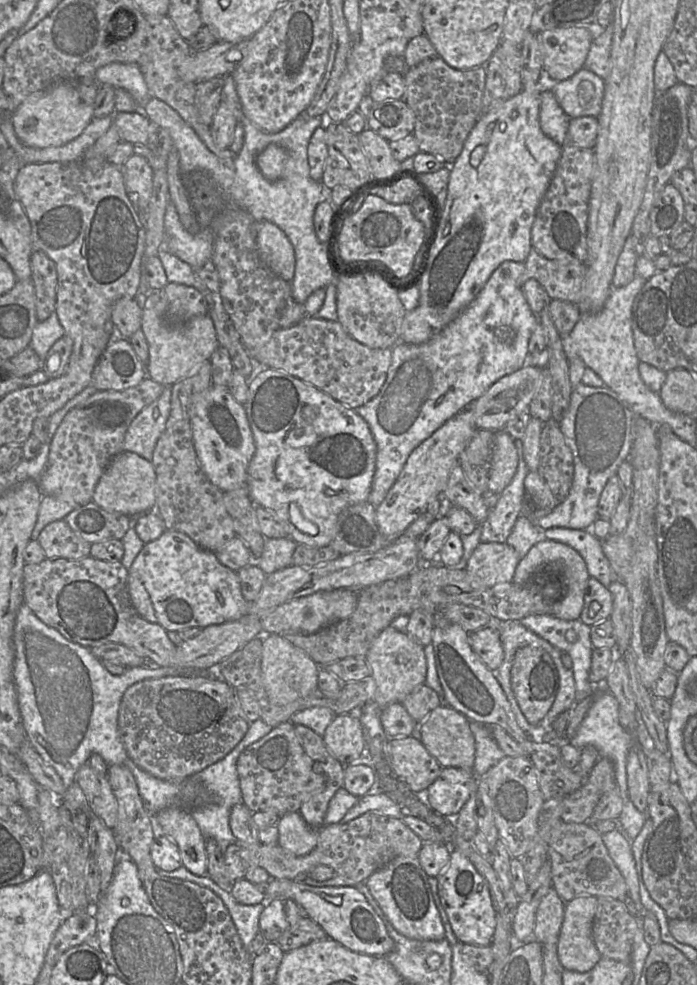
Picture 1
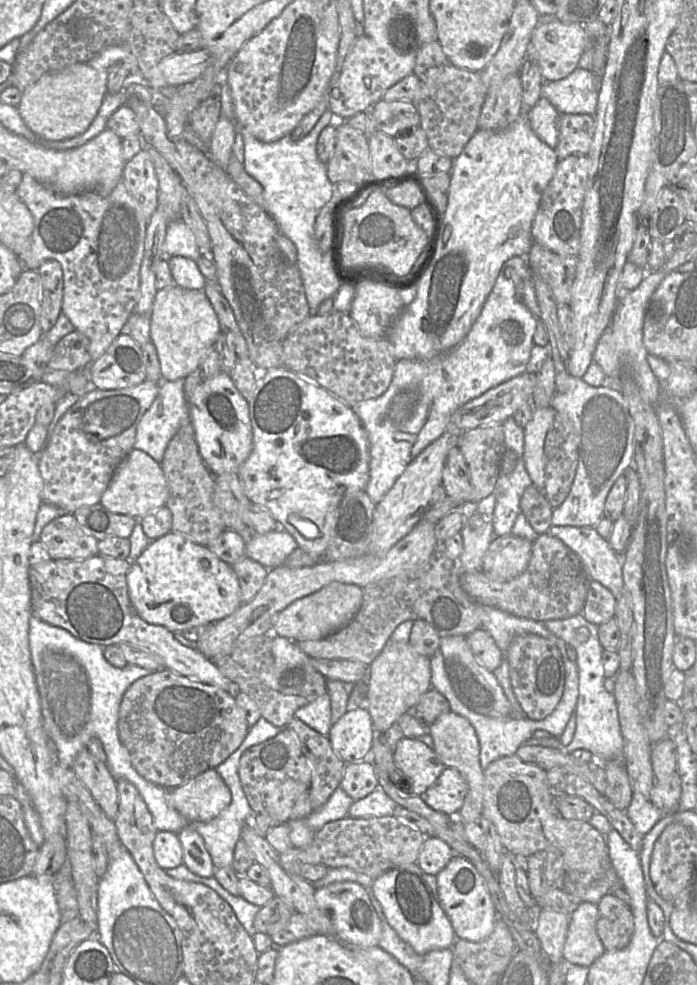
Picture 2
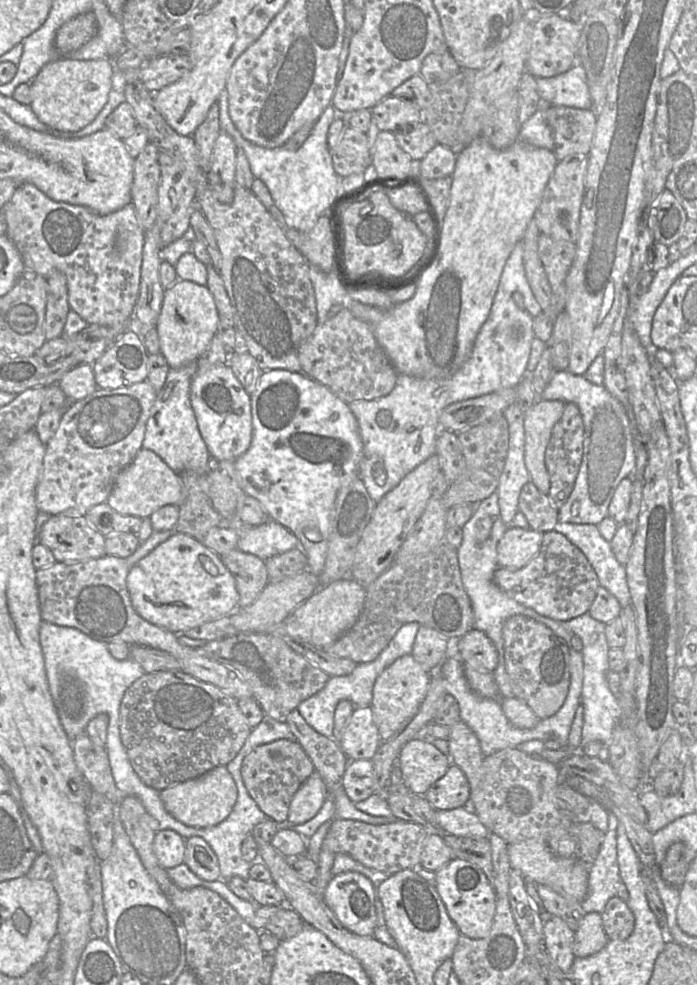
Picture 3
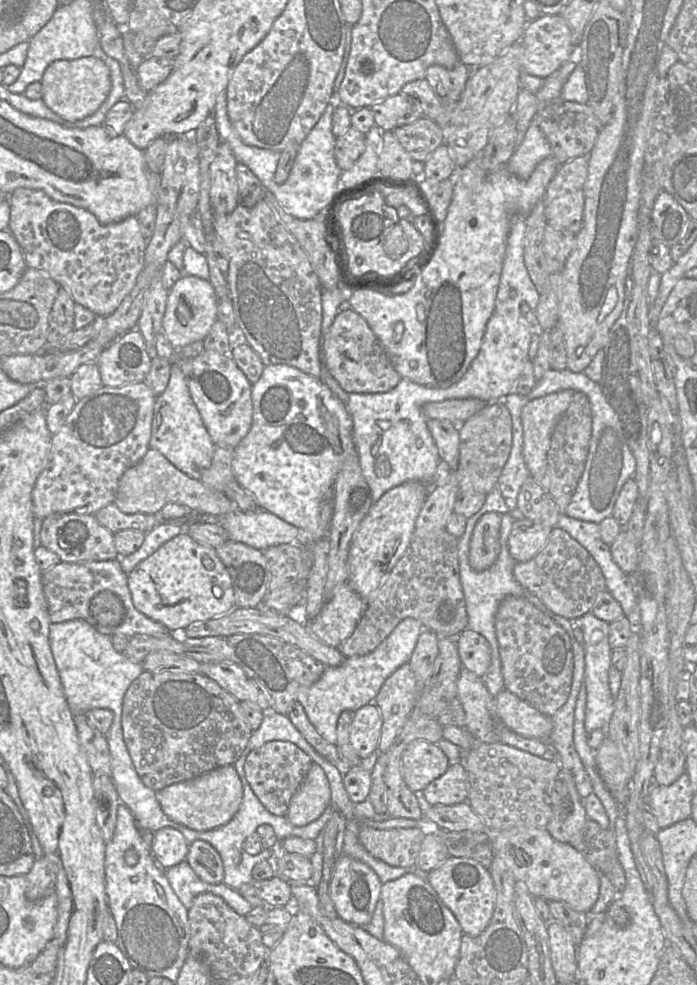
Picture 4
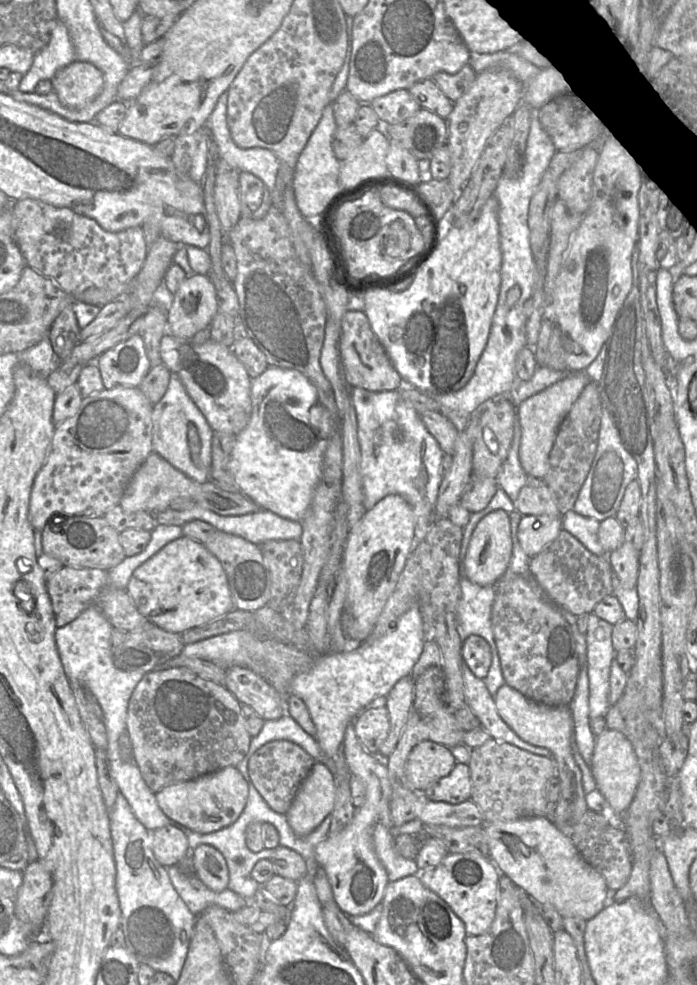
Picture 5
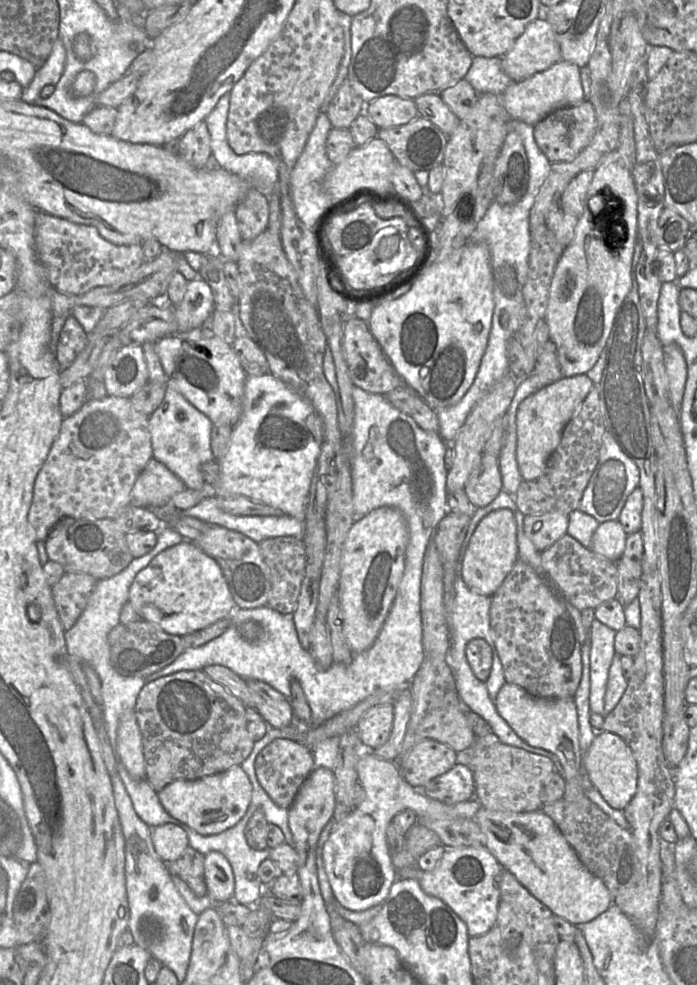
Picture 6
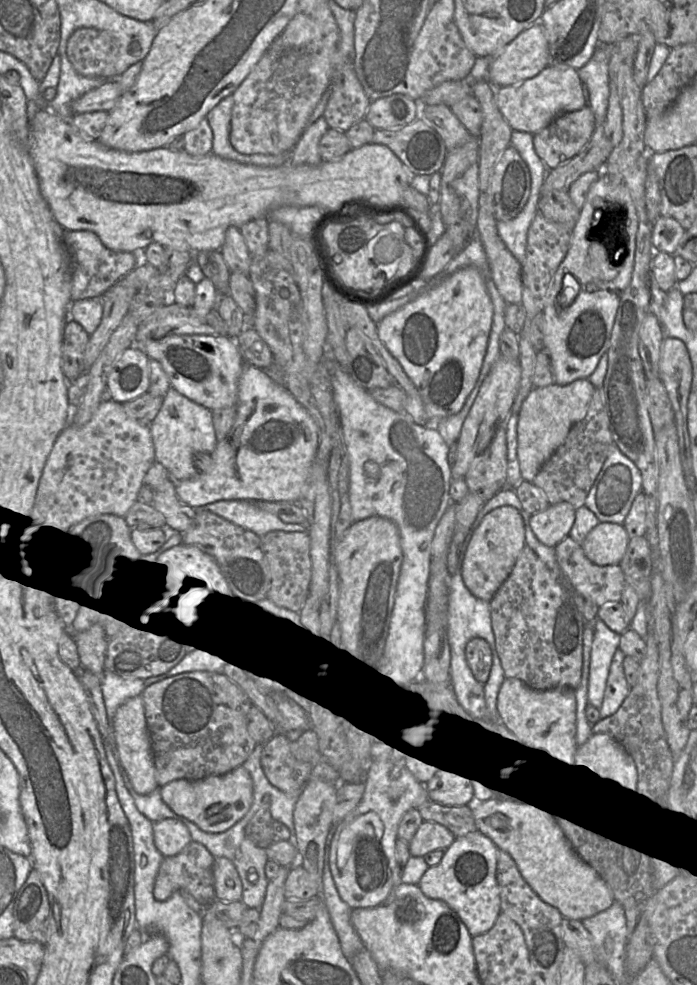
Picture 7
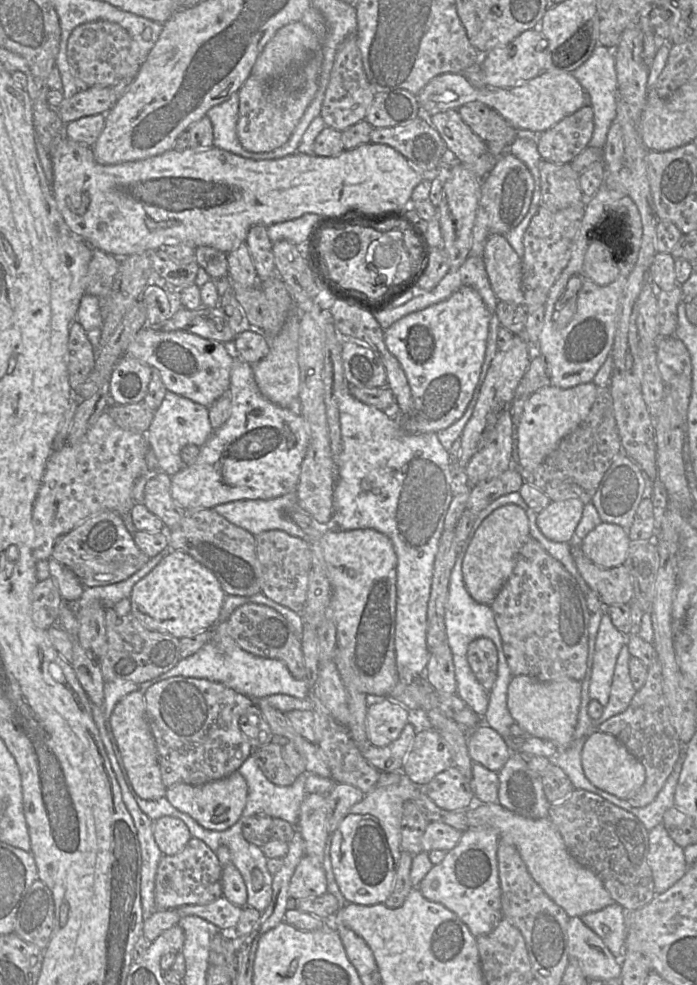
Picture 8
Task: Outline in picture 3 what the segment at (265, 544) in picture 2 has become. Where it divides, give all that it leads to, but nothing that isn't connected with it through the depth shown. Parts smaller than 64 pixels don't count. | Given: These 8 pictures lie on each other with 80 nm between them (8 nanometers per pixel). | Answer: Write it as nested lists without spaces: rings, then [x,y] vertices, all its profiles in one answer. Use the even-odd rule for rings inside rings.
[[[269,519],[258,526],[239,528],[237,549],[253,554],[262,560],[301,548],[298,538],[282,524]]]

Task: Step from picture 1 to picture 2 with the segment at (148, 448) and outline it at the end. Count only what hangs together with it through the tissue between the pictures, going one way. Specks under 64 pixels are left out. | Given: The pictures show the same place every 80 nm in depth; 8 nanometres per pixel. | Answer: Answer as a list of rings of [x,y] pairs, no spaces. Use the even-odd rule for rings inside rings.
[[[184,379],[162,381],[156,398],[137,425],[134,448],[144,451],[160,464],[169,441],[188,418],[190,408],[184,394]]]

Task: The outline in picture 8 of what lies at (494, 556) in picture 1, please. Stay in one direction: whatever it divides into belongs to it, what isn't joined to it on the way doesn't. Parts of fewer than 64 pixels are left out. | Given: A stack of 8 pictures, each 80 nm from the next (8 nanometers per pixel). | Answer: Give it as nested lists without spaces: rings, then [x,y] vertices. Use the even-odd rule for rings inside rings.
[[[577,498],[550,502],[537,514],[537,526],[550,541],[573,543],[585,504]]]

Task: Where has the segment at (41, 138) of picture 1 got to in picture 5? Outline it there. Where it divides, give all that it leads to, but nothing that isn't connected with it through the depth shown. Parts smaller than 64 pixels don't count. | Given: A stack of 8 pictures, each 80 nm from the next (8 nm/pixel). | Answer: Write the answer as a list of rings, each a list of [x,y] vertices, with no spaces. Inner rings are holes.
[[[74,61],[60,69],[50,81],[60,103],[72,110],[86,107],[104,86],[102,71],[84,61]]]

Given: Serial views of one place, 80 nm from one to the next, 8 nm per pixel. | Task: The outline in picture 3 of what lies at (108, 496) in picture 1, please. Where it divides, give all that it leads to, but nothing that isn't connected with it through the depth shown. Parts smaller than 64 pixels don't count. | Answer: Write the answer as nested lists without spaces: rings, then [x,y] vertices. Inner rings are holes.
[[[142,448],[133,461],[118,474],[106,503],[121,515],[133,515],[144,519],[163,506],[179,506],[184,499],[185,490],[179,474],[155,452]]]

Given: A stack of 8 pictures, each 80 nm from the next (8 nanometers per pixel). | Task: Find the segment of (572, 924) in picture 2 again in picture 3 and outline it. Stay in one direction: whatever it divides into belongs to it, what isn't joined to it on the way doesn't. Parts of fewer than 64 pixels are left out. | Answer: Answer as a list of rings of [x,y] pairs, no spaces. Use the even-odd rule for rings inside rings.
[[[587,913],[580,920],[575,931],[573,954],[577,958],[591,956],[603,949],[608,941],[601,914]]]

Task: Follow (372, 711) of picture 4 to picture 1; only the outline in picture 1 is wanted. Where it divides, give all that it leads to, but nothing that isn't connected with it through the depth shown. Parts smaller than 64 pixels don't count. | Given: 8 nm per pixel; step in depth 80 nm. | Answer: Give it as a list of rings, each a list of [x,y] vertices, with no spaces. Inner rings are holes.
[[[357,714],[336,715],[323,735],[324,743],[344,766],[364,761],[365,740]]]

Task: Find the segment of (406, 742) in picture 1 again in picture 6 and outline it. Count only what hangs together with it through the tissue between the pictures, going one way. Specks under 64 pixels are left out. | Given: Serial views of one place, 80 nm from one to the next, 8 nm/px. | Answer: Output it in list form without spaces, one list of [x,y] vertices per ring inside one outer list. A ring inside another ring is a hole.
[[[425,739],[412,747],[407,756],[398,757],[404,779],[415,789],[423,789],[432,779],[457,763],[457,752],[446,744]]]

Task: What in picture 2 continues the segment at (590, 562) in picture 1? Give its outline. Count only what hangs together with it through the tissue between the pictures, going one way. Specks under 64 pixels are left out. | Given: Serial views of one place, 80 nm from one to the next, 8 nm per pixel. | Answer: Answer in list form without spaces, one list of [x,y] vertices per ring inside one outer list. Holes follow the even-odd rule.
[[[551,526],[547,533],[562,540],[578,555],[591,580],[605,586],[615,597],[621,595],[625,588],[622,556],[614,551],[609,541],[604,539],[595,527]]]

